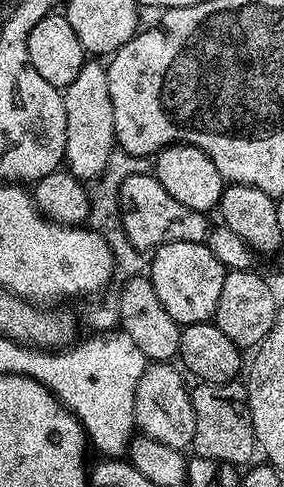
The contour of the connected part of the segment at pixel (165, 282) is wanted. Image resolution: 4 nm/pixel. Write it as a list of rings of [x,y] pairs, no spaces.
[[[171,242],[156,247],[150,258],[150,277],[162,308],[181,327],[199,322],[210,322],[216,317],[218,296],[222,293],[222,280],[226,271],[224,266],[202,242]]]

